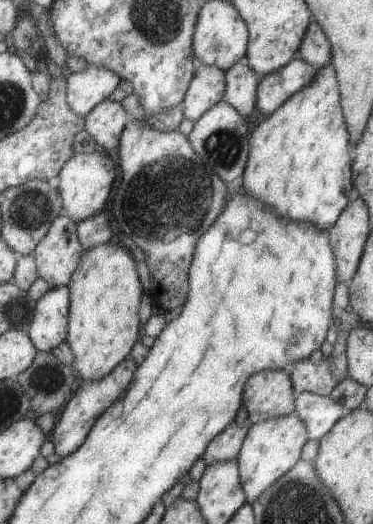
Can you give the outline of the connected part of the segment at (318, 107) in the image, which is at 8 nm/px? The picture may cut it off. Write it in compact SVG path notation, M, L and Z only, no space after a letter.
M332 64L324 65L316 70L312 80L299 91L292 93L281 105L272 111L267 119L260 122L251 133L248 135L249 149L248 149L248 160L242 173L242 186L244 192L249 192L256 200L263 202L266 206L269 206L279 217L287 218L288 220L304 221L312 223L317 226L320 230L327 230L327 228L335 223L336 217L341 213L341 210L350 202L351 191L353 191L353 182L351 177L349 160L349 140L348 133L346 130L345 120L342 116L342 109L340 108L340 95L338 92L338 83L336 82L336 75Z

